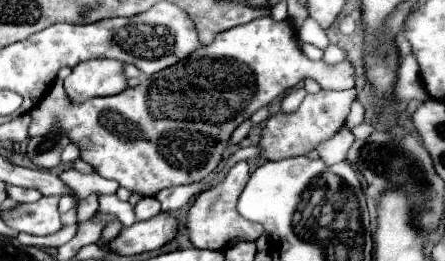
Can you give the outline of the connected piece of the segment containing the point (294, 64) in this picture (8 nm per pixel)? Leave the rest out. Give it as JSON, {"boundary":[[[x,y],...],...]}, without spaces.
{"boundary":[[[269,16],[269,18],[257,18],[257,20],[249,22],[249,24],[235,26],[235,28],[231,28],[231,30],[221,32],[209,46],[199,48],[197,52],[193,52],[191,56],[187,56],[185,60],[177,62],[177,64],[171,66],[171,68],[165,68],[165,70],[161,70],[161,72],[157,72],[157,74],[153,74],[153,76],[147,76],[145,82],[141,82],[141,84],[135,86],[135,88],[127,88],[127,90],[123,90],[123,92],[117,94],[117,96],[93,98],[93,100],[87,100],[85,104],[71,104],[71,102],[67,100],[67,96],[65,96],[63,82],[61,82],[61,80],[55,80],[53,88],[49,90],[49,94],[39,102],[39,106],[37,106],[35,110],[29,112],[29,116],[31,116],[29,138],[33,138],[33,136],[45,136],[45,134],[53,128],[53,122],[55,122],[55,120],[61,120],[61,130],[67,132],[69,138],[71,138],[71,142],[81,148],[81,160],[87,162],[99,176],[119,182],[119,186],[127,188],[129,192],[135,192],[135,194],[141,194],[141,196],[155,196],[155,194],[157,194],[159,190],[163,190],[163,188],[179,186],[179,184],[193,184],[193,182],[199,182],[199,180],[207,178],[207,176],[219,166],[219,162],[223,160],[223,152],[225,152],[227,146],[229,146],[229,138],[231,138],[233,130],[235,130],[241,122],[245,122],[253,112],[257,112],[259,108],[267,106],[273,98],[277,98],[279,94],[283,94],[283,92],[287,92],[289,88],[297,86],[301,80],[305,80],[305,78],[309,78],[309,76],[311,76],[315,82],[319,82],[321,88],[327,88],[327,90],[347,90],[347,88],[355,88],[353,64],[351,64],[351,62],[341,62],[341,64],[337,64],[337,66],[327,66],[325,62],[313,62],[313,60],[309,60],[309,58],[299,50],[295,30],[293,30],[293,26],[291,26],[287,20],[275,22],[271,16]]]}

